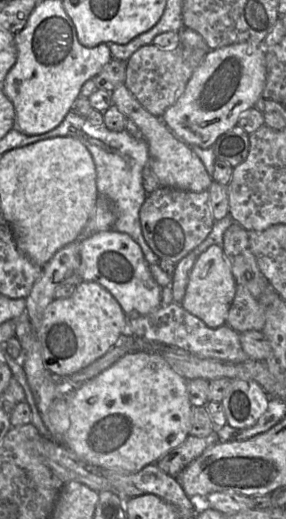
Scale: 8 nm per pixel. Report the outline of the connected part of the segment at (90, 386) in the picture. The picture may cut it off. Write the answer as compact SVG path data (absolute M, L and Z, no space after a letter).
M154 352L128 353L96 377L65 396L70 427L65 443L77 458L92 469L122 469L133 473L156 462L181 445L190 434L193 406L187 392L187 381Z

